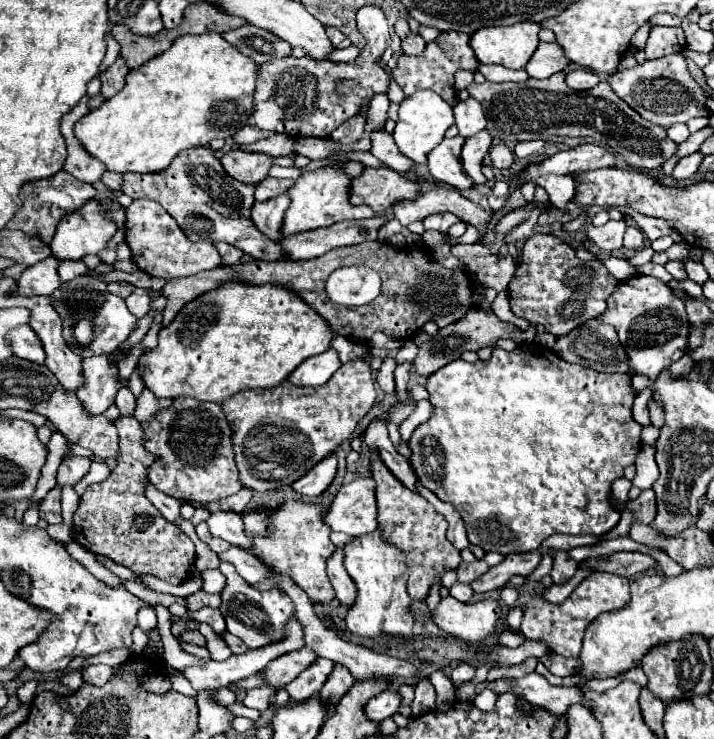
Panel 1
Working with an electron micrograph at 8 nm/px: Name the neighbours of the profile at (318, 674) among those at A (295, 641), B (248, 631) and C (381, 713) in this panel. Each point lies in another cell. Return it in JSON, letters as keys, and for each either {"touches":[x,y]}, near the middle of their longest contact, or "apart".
{"A":"apart","B":"apart","C":"apart"}

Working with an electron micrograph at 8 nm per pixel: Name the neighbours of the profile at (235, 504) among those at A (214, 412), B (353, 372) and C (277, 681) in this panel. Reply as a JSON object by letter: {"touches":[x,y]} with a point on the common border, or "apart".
{"A":{"touches":[223,497]},"B":{"touches":[248,488]},"C":"apart"}

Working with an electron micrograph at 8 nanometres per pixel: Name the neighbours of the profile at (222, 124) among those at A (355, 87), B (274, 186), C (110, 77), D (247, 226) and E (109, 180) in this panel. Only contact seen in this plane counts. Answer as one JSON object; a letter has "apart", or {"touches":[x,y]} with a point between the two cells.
{"A":{"touches":[252,104]},"B":"apart","C":{"touches":[122,87]},"D":{"touches":[167,165]},"E":{"touches":[113,171]}}

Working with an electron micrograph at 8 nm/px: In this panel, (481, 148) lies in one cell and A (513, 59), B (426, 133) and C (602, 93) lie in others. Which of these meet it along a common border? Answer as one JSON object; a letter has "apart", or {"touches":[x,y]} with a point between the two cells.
{"A":"apart","B":"apart","C":{"touches":[490,134]}}

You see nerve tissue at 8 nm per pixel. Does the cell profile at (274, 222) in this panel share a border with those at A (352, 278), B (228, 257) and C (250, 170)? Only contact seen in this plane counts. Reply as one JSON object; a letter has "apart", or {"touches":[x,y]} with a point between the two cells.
{"A":"apart","B":"apart","C":"apart"}

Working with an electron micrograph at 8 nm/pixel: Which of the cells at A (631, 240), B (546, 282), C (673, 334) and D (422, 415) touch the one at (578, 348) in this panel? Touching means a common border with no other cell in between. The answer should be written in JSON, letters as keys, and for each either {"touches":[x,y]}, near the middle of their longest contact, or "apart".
{"A":"apart","B":{"touches":[577,327]},"C":{"touches":[618,339]},"D":"apart"}

